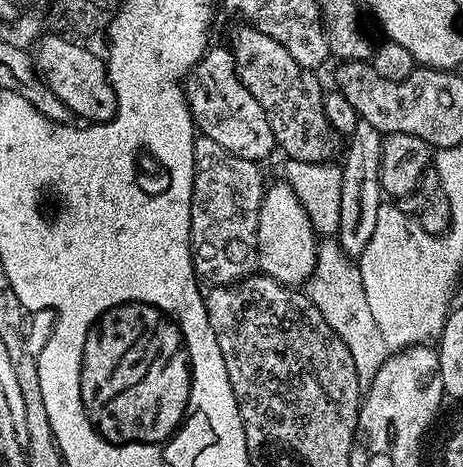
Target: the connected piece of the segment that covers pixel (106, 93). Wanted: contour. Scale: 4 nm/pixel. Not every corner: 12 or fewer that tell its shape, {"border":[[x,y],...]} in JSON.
{"border":[[48,34],[37,70],[77,119],[116,115],[117,87],[79,41]]}

